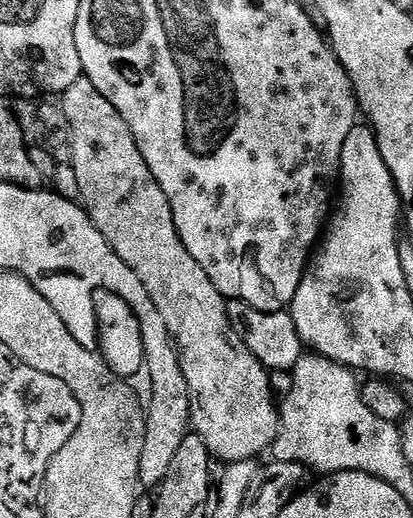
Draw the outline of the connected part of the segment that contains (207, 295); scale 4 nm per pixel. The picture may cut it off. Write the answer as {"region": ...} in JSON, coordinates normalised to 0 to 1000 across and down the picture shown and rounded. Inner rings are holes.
{"region":[[[199,149],[157,176],[153,212],[172,249],[172,315],[191,349],[194,390],[269,481],[346,542],[404,625],[453,736],[465,830],[501,859],[508,880],[538,886],[538,896],[620,888],[659,865],[680,824],[654,718],[557,637],[545,571],[511,550],[492,512],[453,488],[424,442],[404,373],[356,326],[278,203]]]}

